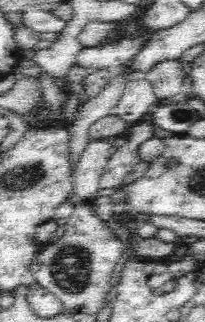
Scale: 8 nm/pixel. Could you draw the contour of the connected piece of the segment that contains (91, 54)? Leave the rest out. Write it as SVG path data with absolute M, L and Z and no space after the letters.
M149 30L148 33L136 37L120 38L100 47L83 48L76 54L76 63L90 70L109 69L115 71L132 62L132 58L150 40L150 33L153 32Z

